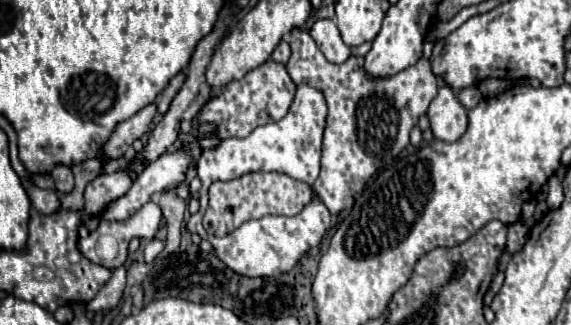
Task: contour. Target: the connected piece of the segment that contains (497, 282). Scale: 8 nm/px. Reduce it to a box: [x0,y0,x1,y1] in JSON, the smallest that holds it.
[484,271,504,305]

